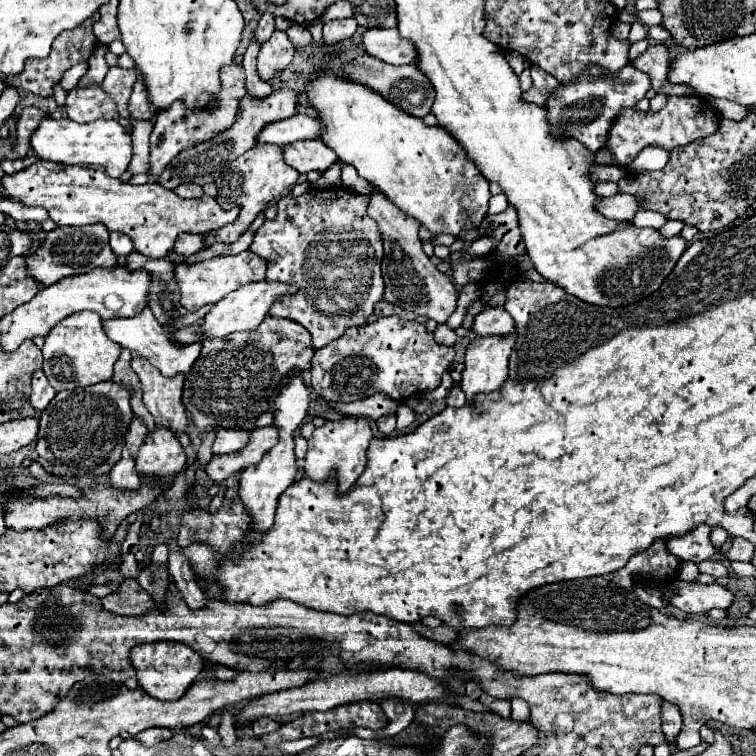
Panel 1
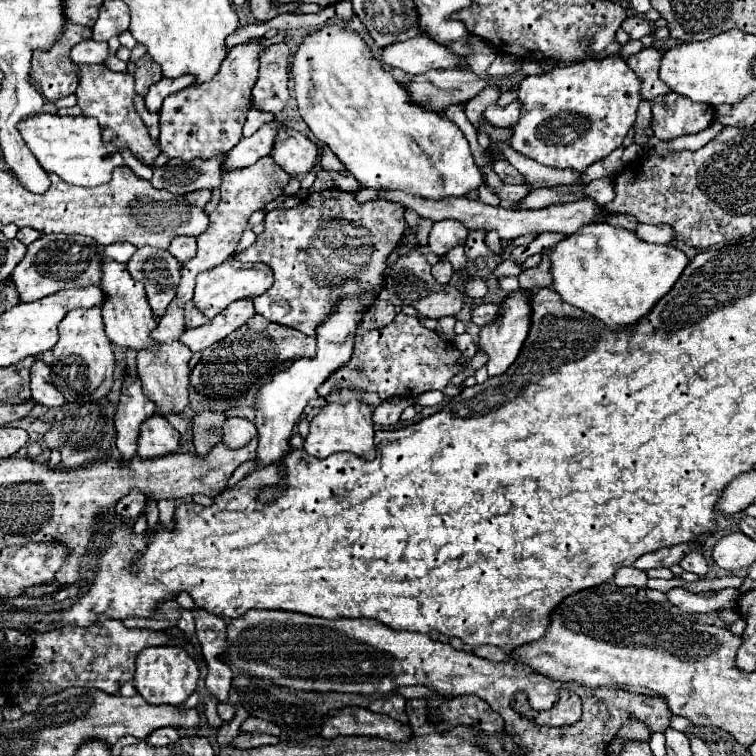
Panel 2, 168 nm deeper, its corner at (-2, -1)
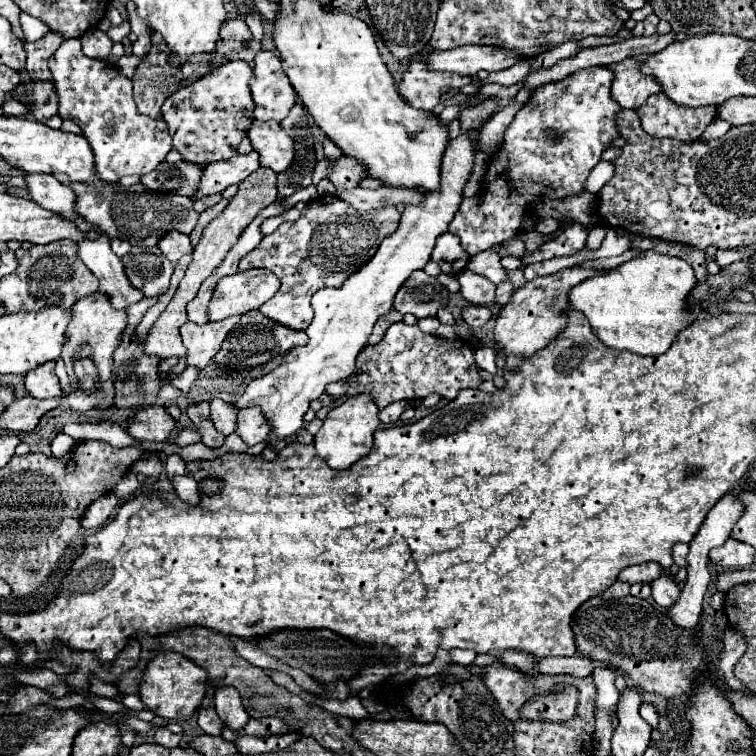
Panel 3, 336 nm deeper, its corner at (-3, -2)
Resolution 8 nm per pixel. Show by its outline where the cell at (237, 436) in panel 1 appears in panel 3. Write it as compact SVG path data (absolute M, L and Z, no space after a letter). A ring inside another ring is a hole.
M258 407L238 411L236 435L240 435L244 443L248 443L248 445L262 443L262 441L266 441L268 433L270 433L270 427Z

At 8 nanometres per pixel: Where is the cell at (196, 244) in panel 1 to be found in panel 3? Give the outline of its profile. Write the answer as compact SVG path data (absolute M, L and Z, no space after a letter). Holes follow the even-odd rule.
M170 231L168 235L164 235L160 239L158 247L166 255L166 259L170 259L172 263L176 263L180 257L192 253L192 249L194 249L192 243L190 243L190 237L184 235L184 233L178 233L178 231Z

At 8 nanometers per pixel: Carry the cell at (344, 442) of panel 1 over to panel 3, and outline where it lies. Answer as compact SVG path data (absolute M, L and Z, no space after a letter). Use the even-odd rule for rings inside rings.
M356 395L346 399L342 405L330 409L324 425L314 435L314 447L320 459L324 459L334 469L348 469L352 463L364 459L374 447L374 431L380 427L378 407L370 395Z

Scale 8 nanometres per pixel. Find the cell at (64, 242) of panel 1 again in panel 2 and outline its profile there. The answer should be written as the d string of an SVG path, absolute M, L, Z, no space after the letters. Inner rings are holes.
M43 234L39 240L27 246L27 254L17 264L11 274L11 282L19 292L21 302L35 302L39 298L51 296L65 288L87 288L99 286L101 282L101 248L93 238L81 236L65 236L65 234Z

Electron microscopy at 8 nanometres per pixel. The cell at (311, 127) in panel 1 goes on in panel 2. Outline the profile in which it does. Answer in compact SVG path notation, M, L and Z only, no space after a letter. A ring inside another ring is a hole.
M273 120L269 124L263 124L253 136L241 138L241 142L229 154L225 154L221 172L247 168L247 166L255 164L259 158L267 156L269 150L273 148L273 142L275 142L275 136L277 136L277 128L287 128L287 126Z

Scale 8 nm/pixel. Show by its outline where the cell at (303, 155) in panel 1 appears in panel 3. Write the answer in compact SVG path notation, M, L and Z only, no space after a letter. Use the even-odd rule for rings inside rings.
M254 121L248 137L252 147L260 153L262 167L270 167L276 173L282 173L294 161L294 139L286 135L280 123Z

